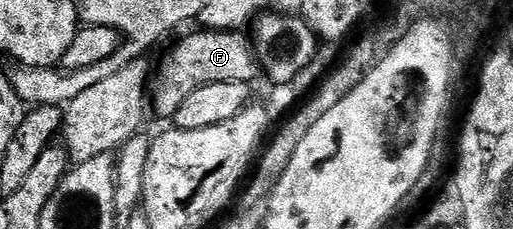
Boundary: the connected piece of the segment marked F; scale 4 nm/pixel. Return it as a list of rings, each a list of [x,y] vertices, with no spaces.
[[[197,29],[194,35],[187,36],[178,47],[167,52],[161,68],[158,71],[156,68],[155,82],[151,87],[152,110],[154,107],[165,121],[172,120],[173,115],[179,113],[183,103],[197,89],[220,83],[252,84],[253,78],[260,76],[262,71],[256,50],[246,36],[244,39],[237,31]]]

